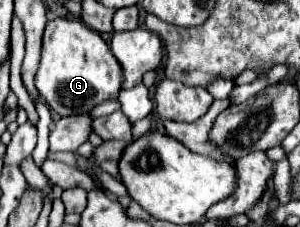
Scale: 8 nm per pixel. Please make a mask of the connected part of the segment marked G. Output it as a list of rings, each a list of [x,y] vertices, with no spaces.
[[[55,18],[47,22],[43,34],[43,54],[35,86],[43,102],[47,102],[57,116],[85,114],[87,108],[119,98],[121,66],[99,32],[81,24],[79,18]]]

